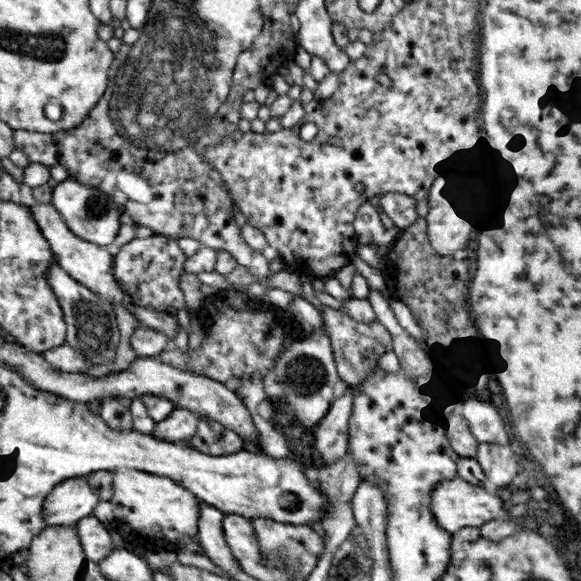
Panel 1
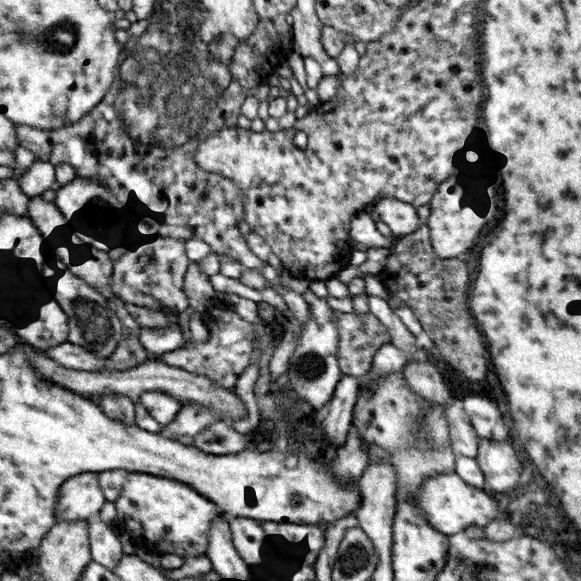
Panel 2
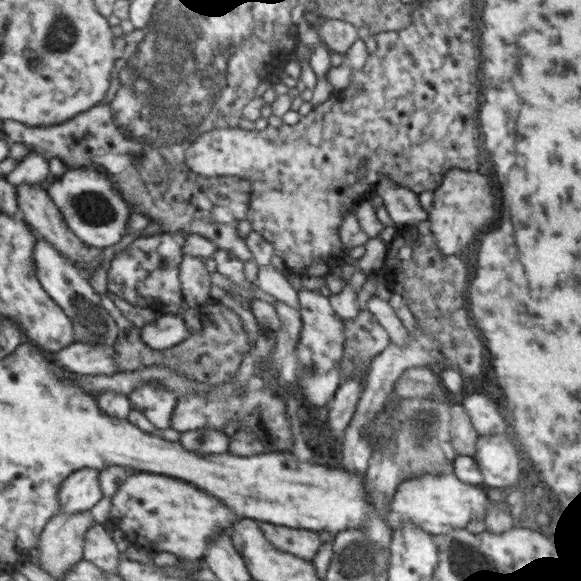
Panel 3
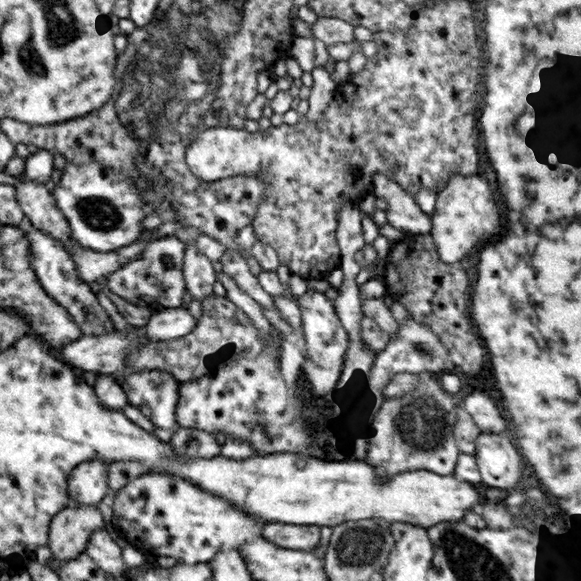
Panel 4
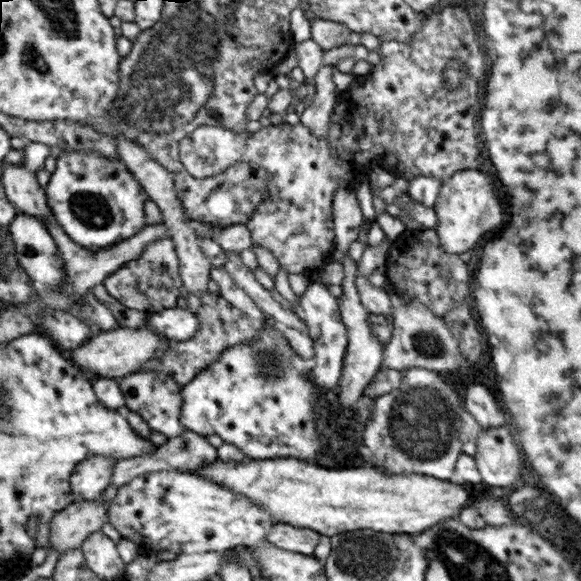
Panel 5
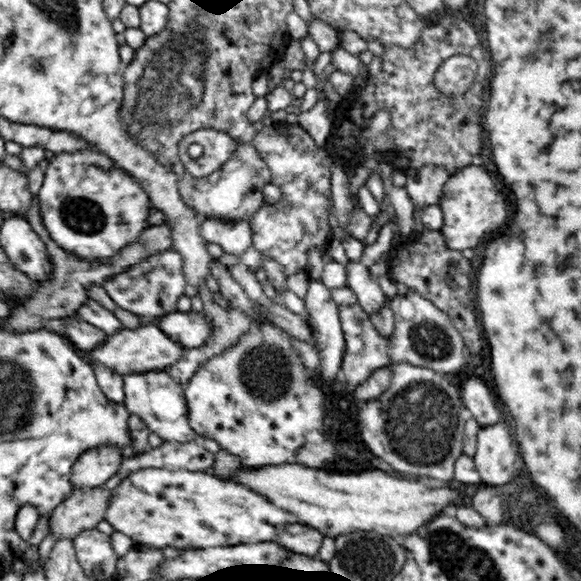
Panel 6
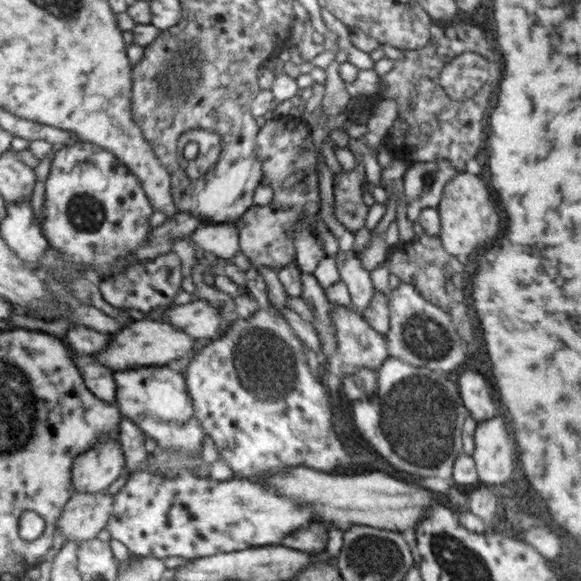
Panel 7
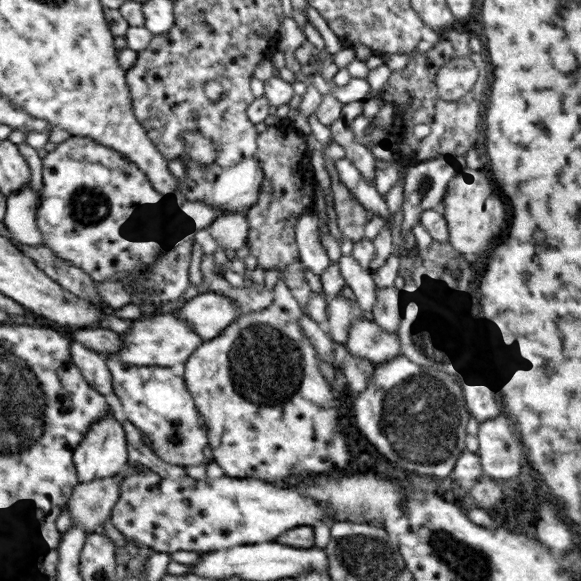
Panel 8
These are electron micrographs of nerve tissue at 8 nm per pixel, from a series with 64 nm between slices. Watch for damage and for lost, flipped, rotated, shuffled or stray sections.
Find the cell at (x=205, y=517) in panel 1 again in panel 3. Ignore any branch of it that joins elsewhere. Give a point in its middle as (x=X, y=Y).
(x=223, y=559)

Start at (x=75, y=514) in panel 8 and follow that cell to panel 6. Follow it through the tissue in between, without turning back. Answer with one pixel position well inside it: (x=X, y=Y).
(x=85, y=510)

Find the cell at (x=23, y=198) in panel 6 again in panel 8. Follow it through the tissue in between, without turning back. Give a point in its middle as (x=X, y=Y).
(x=12, y=171)

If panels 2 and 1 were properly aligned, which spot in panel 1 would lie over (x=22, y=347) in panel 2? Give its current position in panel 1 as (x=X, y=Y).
(x=23, y=350)

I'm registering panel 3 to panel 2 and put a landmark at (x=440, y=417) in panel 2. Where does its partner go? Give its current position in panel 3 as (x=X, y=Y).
(x=439, y=422)

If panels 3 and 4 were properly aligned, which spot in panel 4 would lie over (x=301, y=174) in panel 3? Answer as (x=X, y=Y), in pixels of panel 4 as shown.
(x=303, y=178)

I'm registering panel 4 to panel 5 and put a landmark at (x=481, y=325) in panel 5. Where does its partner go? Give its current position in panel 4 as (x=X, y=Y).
(x=481, y=332)

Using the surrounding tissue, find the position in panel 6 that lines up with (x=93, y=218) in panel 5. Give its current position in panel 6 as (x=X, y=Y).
(x=87, y=224)

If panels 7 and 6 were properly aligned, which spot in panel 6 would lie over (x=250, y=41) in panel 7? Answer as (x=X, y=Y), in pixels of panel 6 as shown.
(x=240, y=52)

